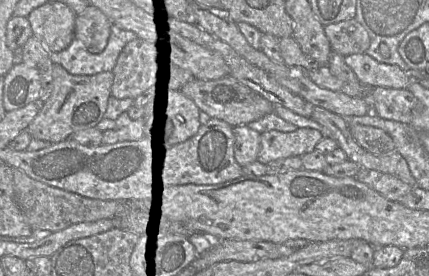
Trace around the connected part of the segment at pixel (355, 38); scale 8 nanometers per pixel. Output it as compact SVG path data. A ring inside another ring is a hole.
M356 19L326 25L324 31L332 51L344 57L364 53L370 45L368 32Z

